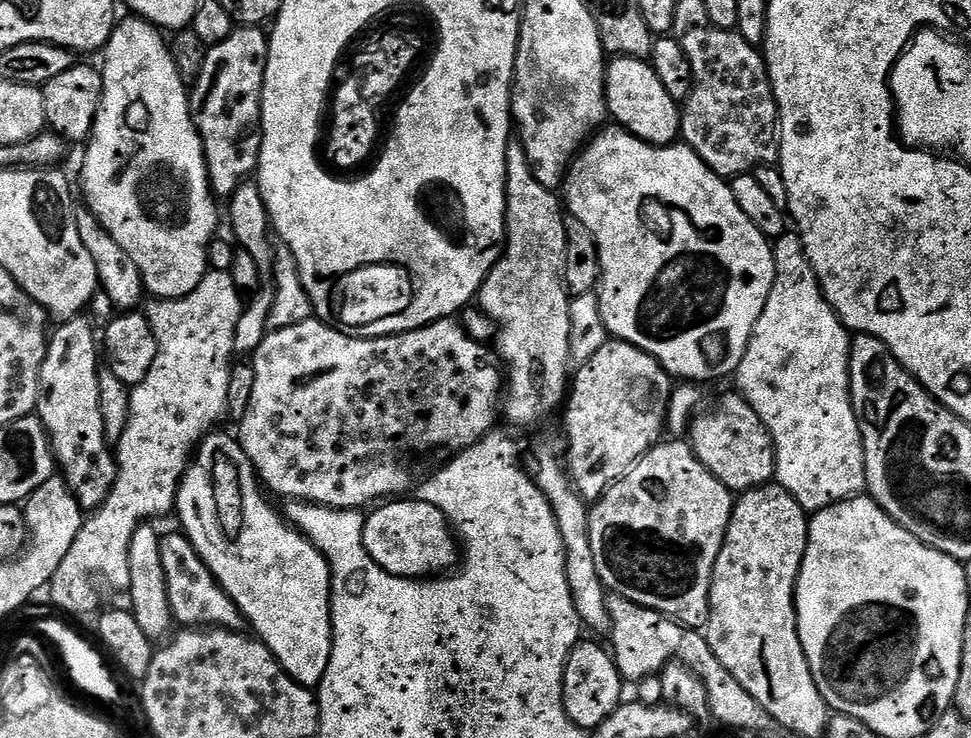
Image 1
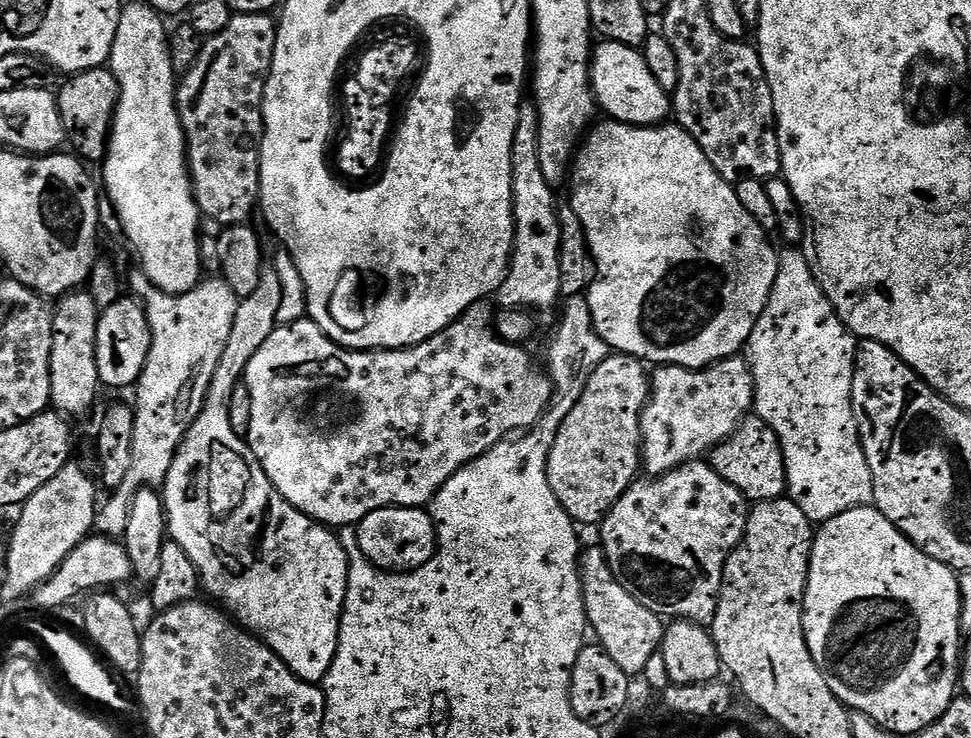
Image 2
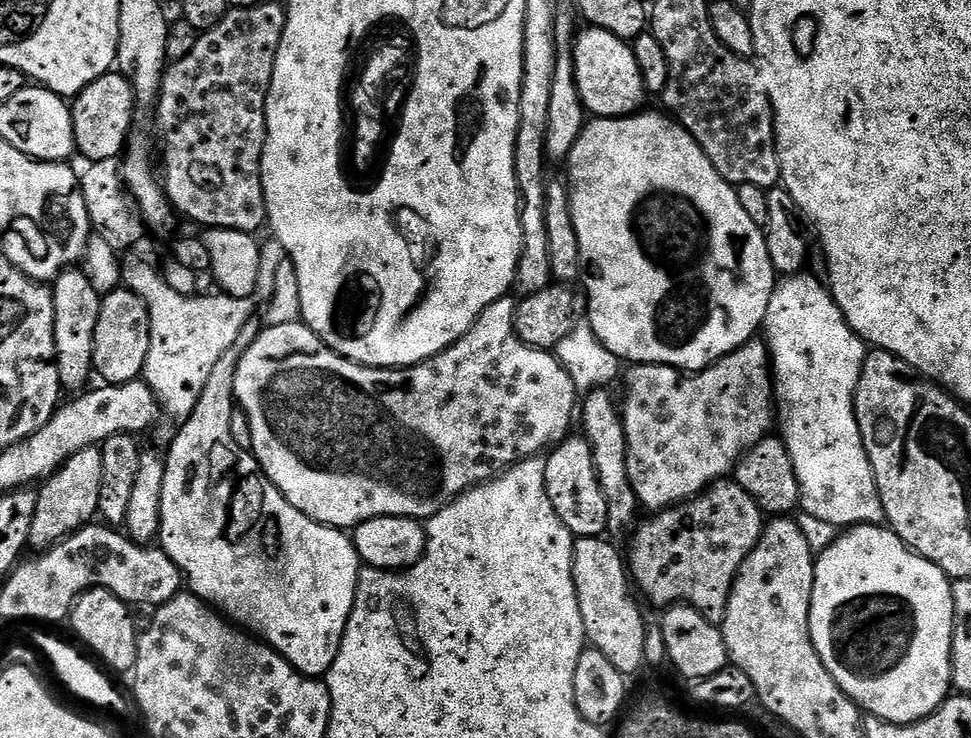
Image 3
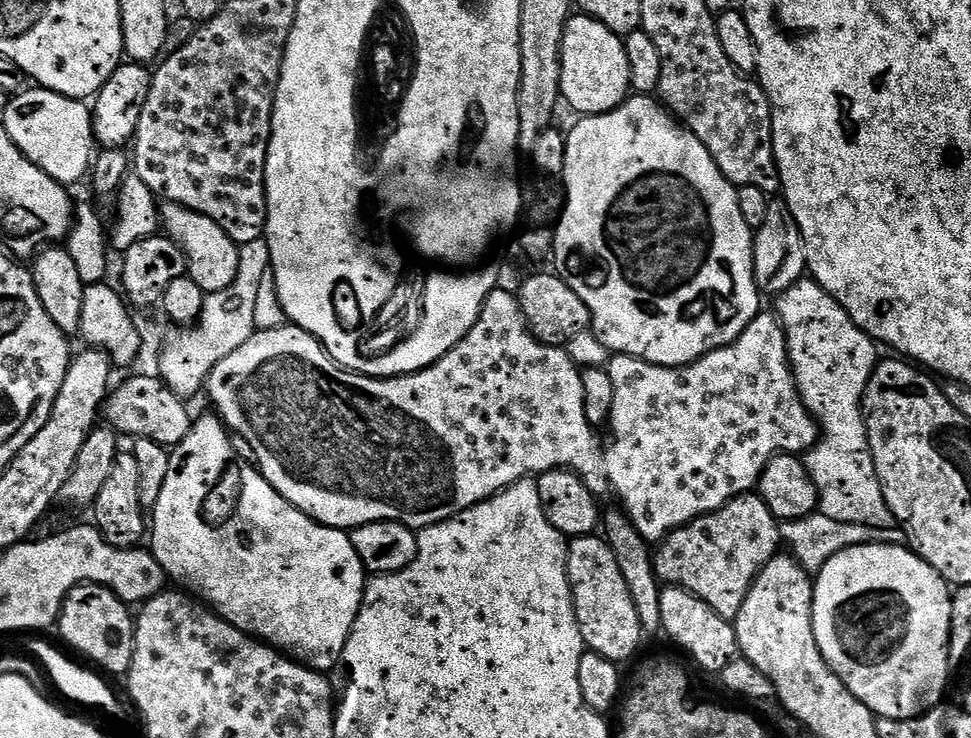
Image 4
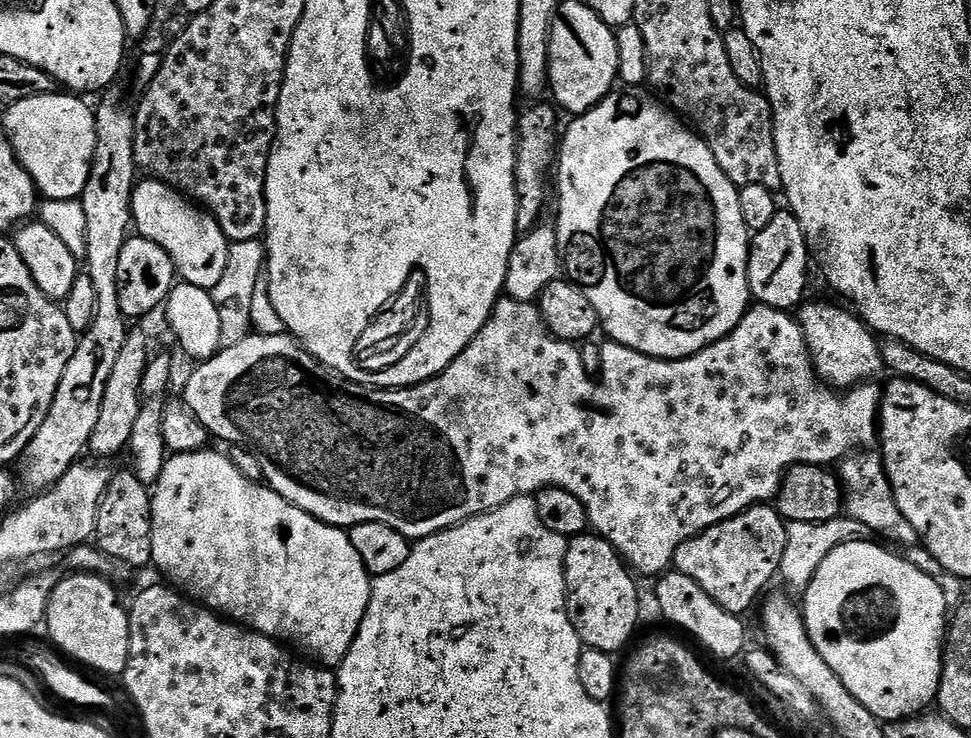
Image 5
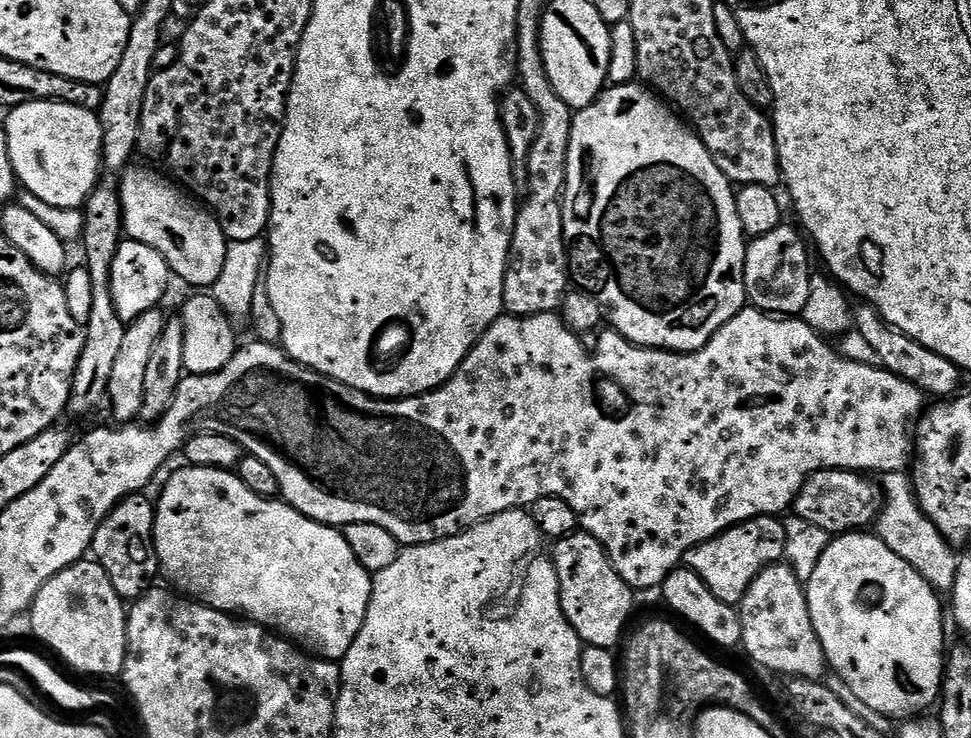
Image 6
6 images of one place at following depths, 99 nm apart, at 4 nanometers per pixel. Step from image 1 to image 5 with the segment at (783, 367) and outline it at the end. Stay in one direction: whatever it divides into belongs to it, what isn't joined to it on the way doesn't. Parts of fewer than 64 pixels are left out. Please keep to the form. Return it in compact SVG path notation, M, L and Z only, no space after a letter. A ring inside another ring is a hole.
M808 303L799 305L798 319L808 343L812 365L816 367L816 374L821 381L836 390L847 390L858 384L875 381L876 375L885 371L885 366L880 353L881 341L872 329L847 307ZM860 450L845 456L839 461L838 475L846 497L848 518L868 526L881 541L891 542L896 546L917 543L918 537L914 526L910 526L902 510L898 510L894 502L894 490L890 486L890 478L884 469L884 461L875 451Z

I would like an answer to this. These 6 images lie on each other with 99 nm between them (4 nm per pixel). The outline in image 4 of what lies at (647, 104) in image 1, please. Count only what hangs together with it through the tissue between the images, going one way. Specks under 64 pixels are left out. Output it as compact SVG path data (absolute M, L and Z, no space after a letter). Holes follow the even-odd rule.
M583 14L569 19L560 51L562 82L560 94L563 103L569 104L581 117L597 116L614 110L630 95L630 62L626 62L626 50L621 37L615 36L602 22Z

